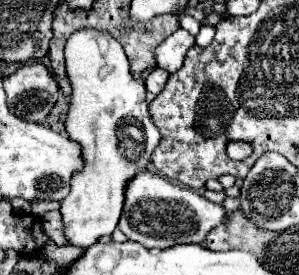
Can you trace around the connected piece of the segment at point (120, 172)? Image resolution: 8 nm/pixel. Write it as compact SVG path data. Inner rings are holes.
M96 28L76 30L66 42L64 58L72 86L64 130L82 148L82 168L74 172L70 194L62 200L60 212L70 244L88 248L100 236L116 230L126 200L124 192L130 180L148 168L162 134L148 112L144 80L132 76L124 46L110 32ZM128 124L142 128L142 138L132 136Z

